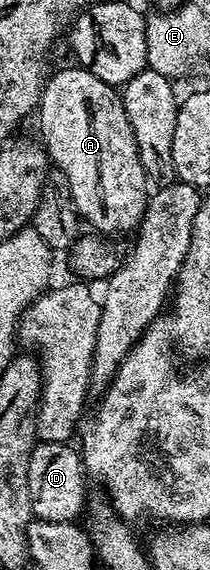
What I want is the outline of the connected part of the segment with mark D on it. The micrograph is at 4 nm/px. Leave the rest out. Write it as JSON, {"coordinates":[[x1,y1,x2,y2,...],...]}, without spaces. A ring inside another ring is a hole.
{"coordinates":[[36,442,29,461,29,485,31,498,35,501,34,518,36,519,69,523,78,520,79,514,80,516,84,514,85,504,88,502,88,480,85,478,85,468,80,452,76,448,74,451,71,446,70,442]]}

